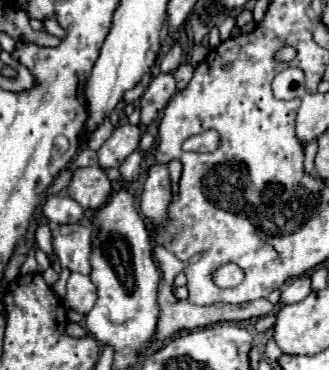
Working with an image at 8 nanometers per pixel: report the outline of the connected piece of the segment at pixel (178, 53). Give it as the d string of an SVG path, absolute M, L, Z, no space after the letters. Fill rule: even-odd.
M176 41L160 61L160 71L176 71L176 67L182 63L182 53L184 53L184 47L180 41Z

